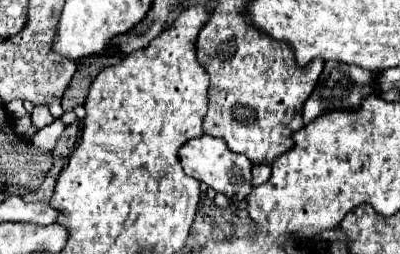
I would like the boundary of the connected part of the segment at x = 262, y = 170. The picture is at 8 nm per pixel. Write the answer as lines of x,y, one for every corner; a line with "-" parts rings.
255,165
253,167
253,187
265,183
271,177
271,167
269,165

